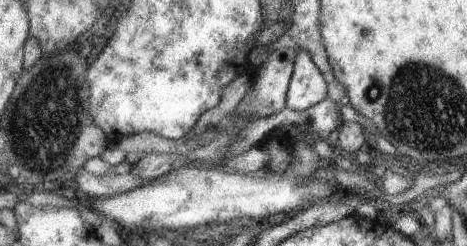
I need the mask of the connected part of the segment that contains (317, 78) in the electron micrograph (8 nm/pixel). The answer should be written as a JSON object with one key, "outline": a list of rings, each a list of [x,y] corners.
{"outline":[[[301,50],[296,57],[294,70],[286,93],[286,107],[300,112],[324,100],[327,81],[323,78],[309,53]]]}

